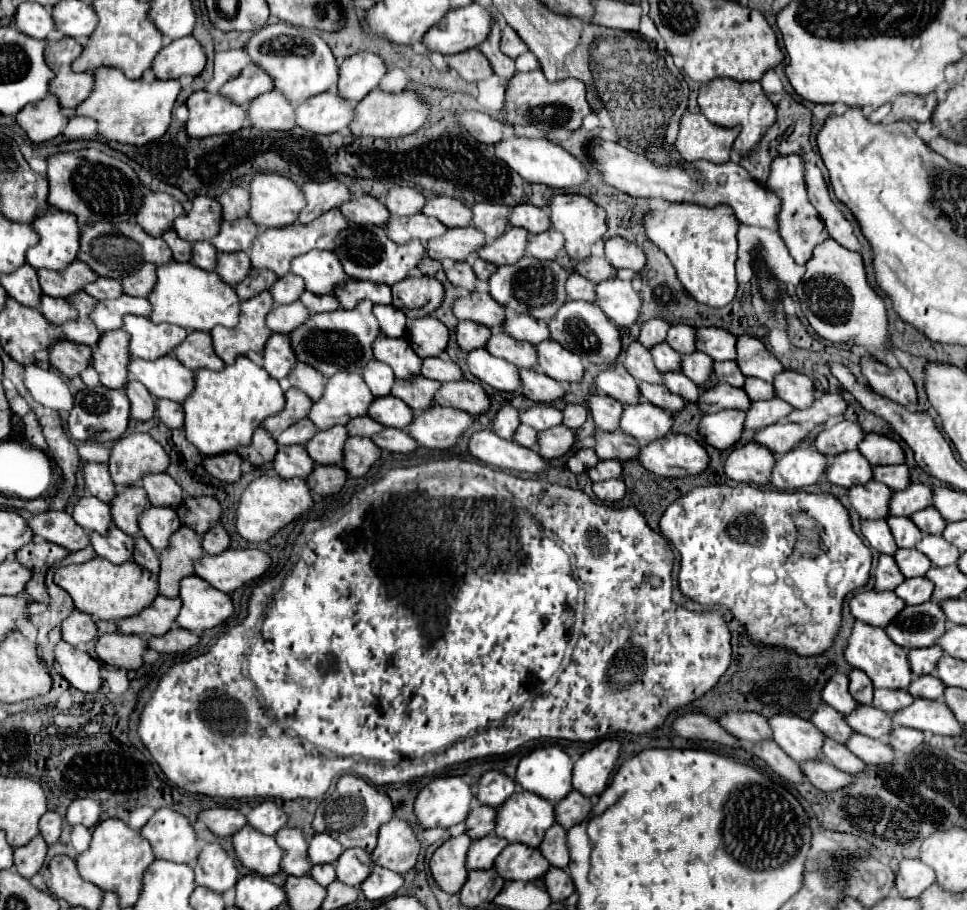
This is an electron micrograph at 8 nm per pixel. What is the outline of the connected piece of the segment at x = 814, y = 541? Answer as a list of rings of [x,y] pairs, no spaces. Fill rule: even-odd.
[[[710,485],[710,487],[696,487],[688,495],[680,497],[676,503],[672,503],[662,519],[660,519],[660,531],[662,535],[672,541],[672,545],[680,553],[680,575],[678,575],[678,587],[682,595],[698,601],[700,605],[724,605],[732,611],[734,619],[744,627],[746,637],[756,645],[756,647],[788,647],[796,655],[822,655],[822,651],[830,649],[836,641],[840,623],[842,623],[842,603],[844,597],[860,589],[868,583],[870,579],[870,567],[872,567],[872,553],[870,549],[862,543],[862,539],[854,533],[848,509],[840,503],[838,497],[832,493],[806,493],[806,491],[778,491],[778,489],[760,489],[756,485]]]

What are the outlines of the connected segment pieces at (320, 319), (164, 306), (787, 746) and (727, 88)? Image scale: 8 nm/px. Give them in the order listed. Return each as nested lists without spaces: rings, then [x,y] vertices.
[[[366,299],[352,311],[338,309],[334,313],[312,315],[304,325],[296,327],[290,333],[290,341],[292,341],[292,349],[296,351],[302,363],[308,363],[320,373],[324,373],[326,377],[332,377],[338,371],[360,373],[362,367],[366,367],[366,363],[374,359],[372,343],[380,333],[382,331],[372,313],[372,303]]]
[[[178,261],[158,267],[156,273],[158,273],[158,283],[148,297],[148,301],[154,307],[150,315],[154,323],[170,323],[184,327],[188,331],[212,331],[216,325],[232,329],[238,325],[238,313],[240,313],[238,295],[234,287],[222,283],[218,273],[210,273],[192,263],[178,263]]]
[[[776,715],[770,719],[770,727],[774,731],[774,741],[796,763],[822,759],[822,739],[826,739],[826,735],[810,721],[794,715]]]
[[[712,79],[710,85],[702,83],[698,105],[700,105],[700,111],[706,115],[706,119],[710,119],[712,123],[718,123],[722,127],[740,125],[740,135],[734,143],[736,153],[748,153],[760,141],[766,129],[776,121],[776,107],[766,97],[760,83],[754,83],[754,81],[738,83],[734,79]]]

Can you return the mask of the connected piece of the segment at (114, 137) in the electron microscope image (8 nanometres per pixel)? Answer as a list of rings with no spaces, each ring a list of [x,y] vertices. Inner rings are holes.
[[[100,67],[94,71],[94,91],[70,115],[94,119],[98,123],[98,135],[108,141],[142,147],[166,133],[180,89],[180,81],[154,79],[152,83],[146,83],[140,79],[128,79],[120,69]]]

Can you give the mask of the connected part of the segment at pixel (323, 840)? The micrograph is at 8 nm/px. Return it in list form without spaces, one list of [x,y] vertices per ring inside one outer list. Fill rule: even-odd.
[[[316,833],[308,843],[308,857],[312,863],[334,863],[342,851],[344,847],[338,841],[322,833]]]

